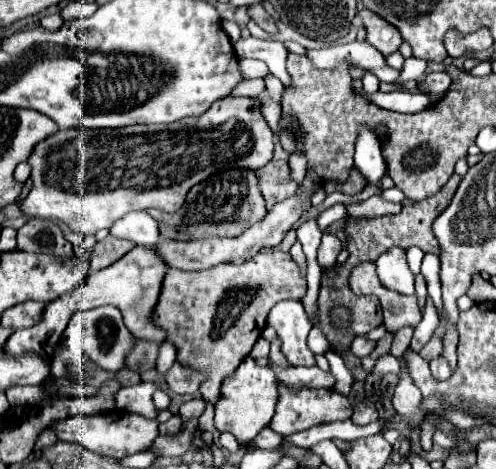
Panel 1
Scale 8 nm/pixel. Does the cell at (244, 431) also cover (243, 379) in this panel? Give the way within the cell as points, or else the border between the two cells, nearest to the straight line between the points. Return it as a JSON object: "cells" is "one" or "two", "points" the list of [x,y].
{"cells":"one","points":[[242,405]]}

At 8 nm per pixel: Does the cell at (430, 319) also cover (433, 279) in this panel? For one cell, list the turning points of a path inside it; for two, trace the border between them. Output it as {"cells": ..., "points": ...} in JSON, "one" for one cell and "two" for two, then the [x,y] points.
{"cells":"two","points":[[428,296],[434,301],[434,306],[437,308],[437,311],[440,312]]}

